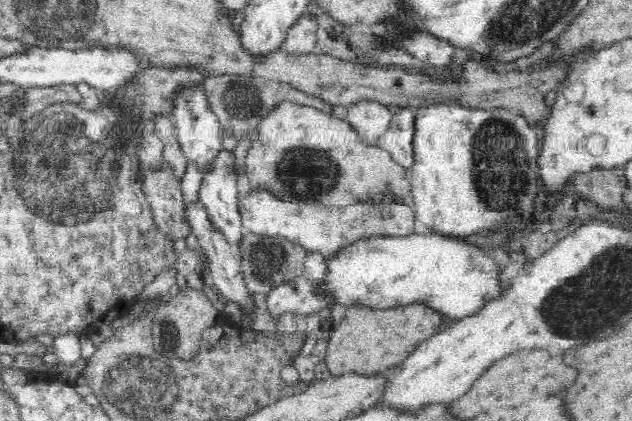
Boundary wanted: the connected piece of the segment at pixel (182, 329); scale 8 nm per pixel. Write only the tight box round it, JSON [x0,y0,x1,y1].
[153,287,220,359]

